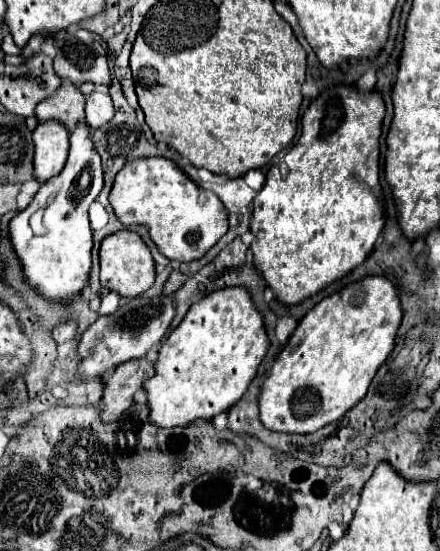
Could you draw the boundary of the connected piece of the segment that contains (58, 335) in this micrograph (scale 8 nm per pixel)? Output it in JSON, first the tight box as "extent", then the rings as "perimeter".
{"extent":[53,319,77,343],"perimeter":[[[67,319],[67,321],[61,321],[53,327],[53,339],[57,343],[73,339],[75,335],[77,335],[77,319]]]}

